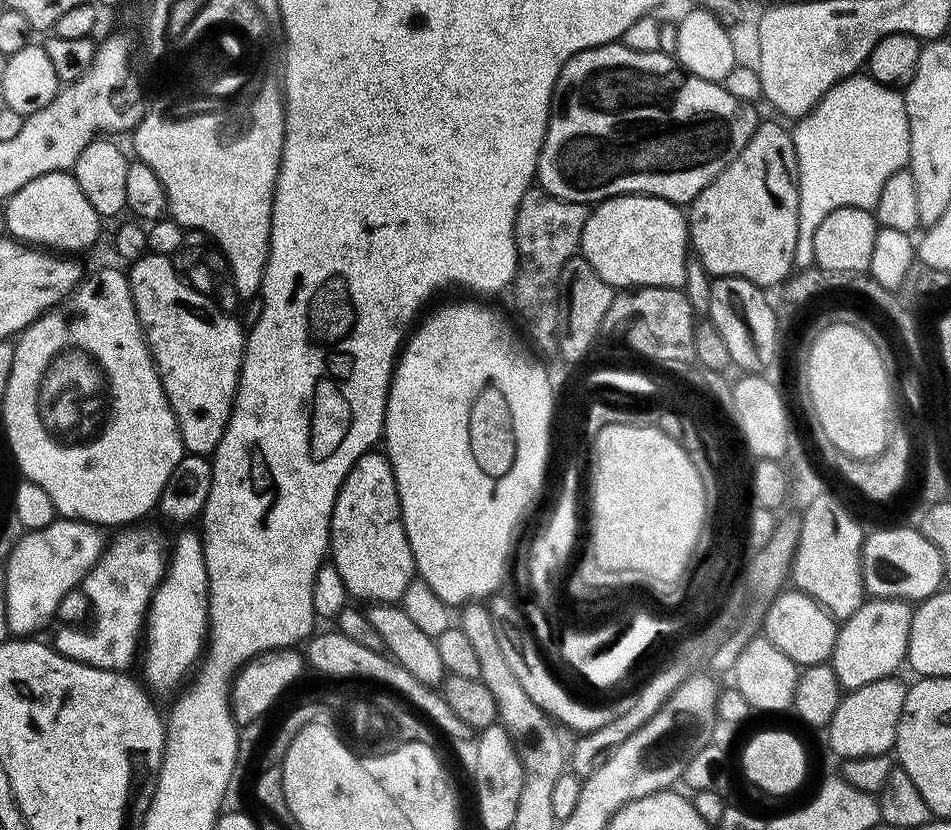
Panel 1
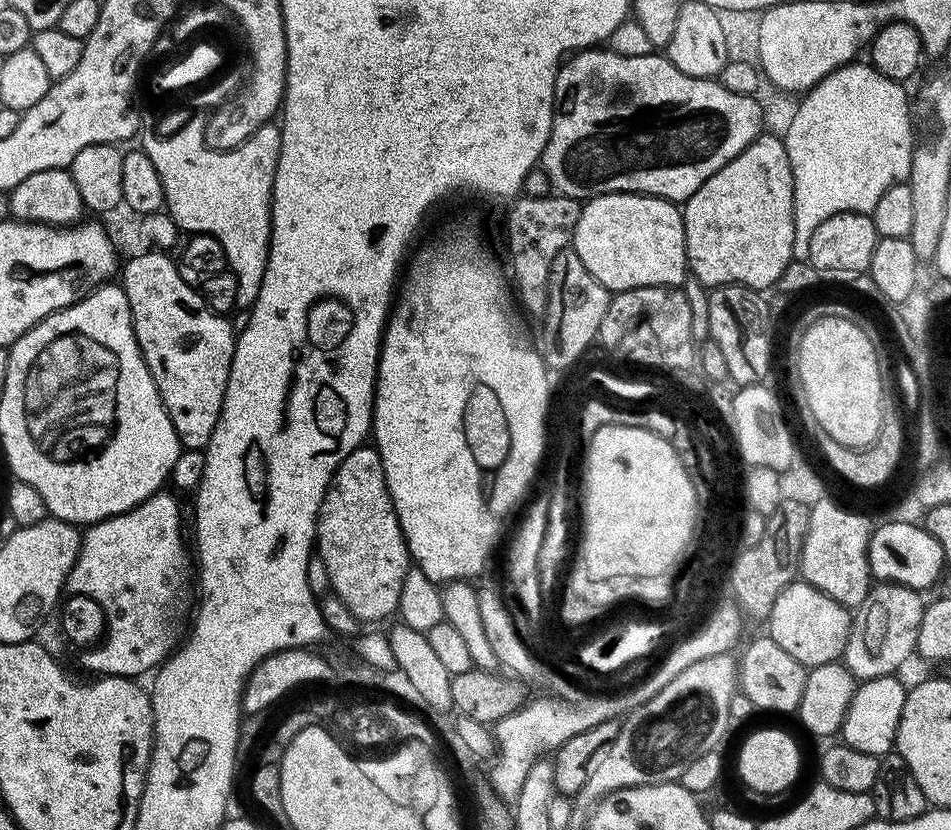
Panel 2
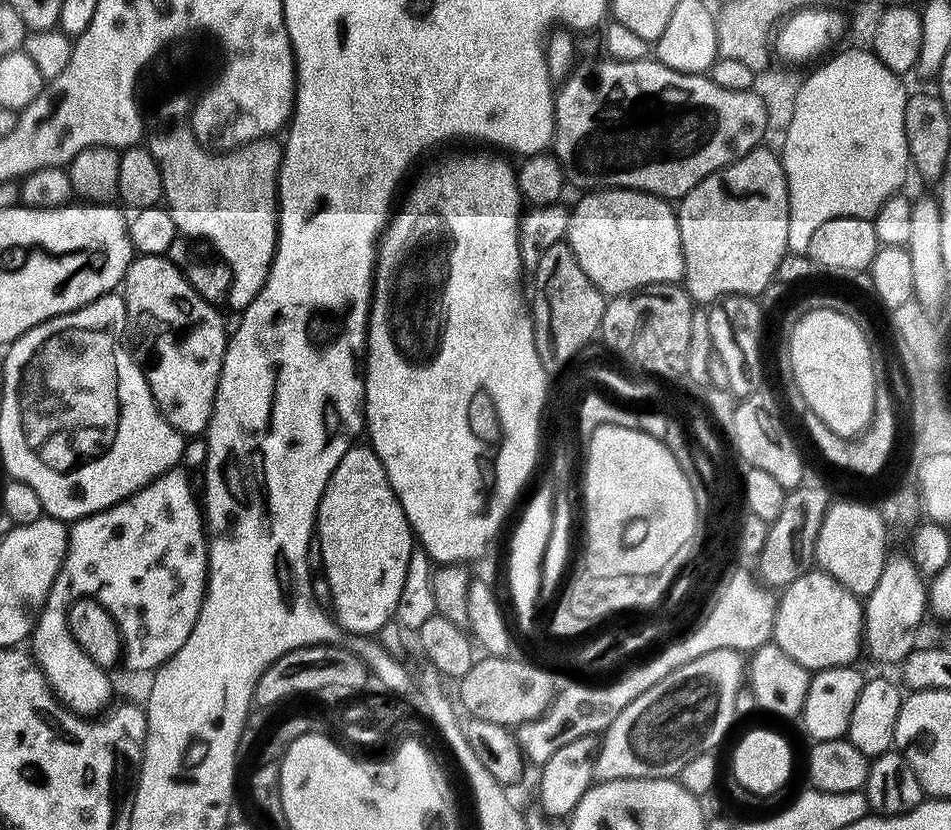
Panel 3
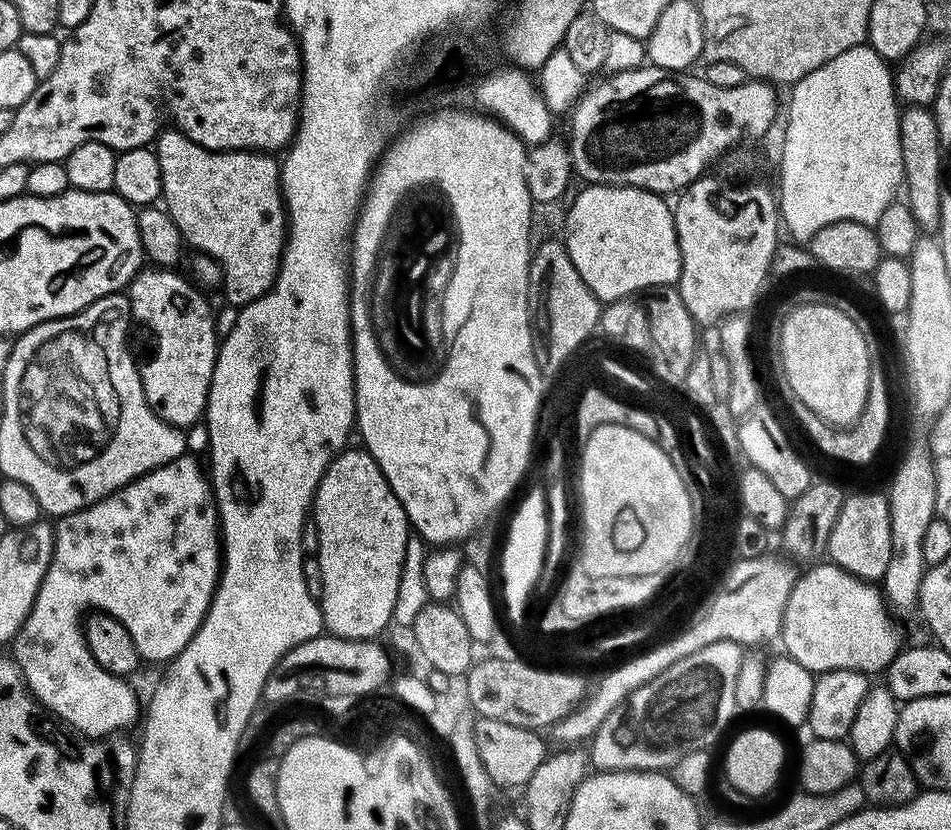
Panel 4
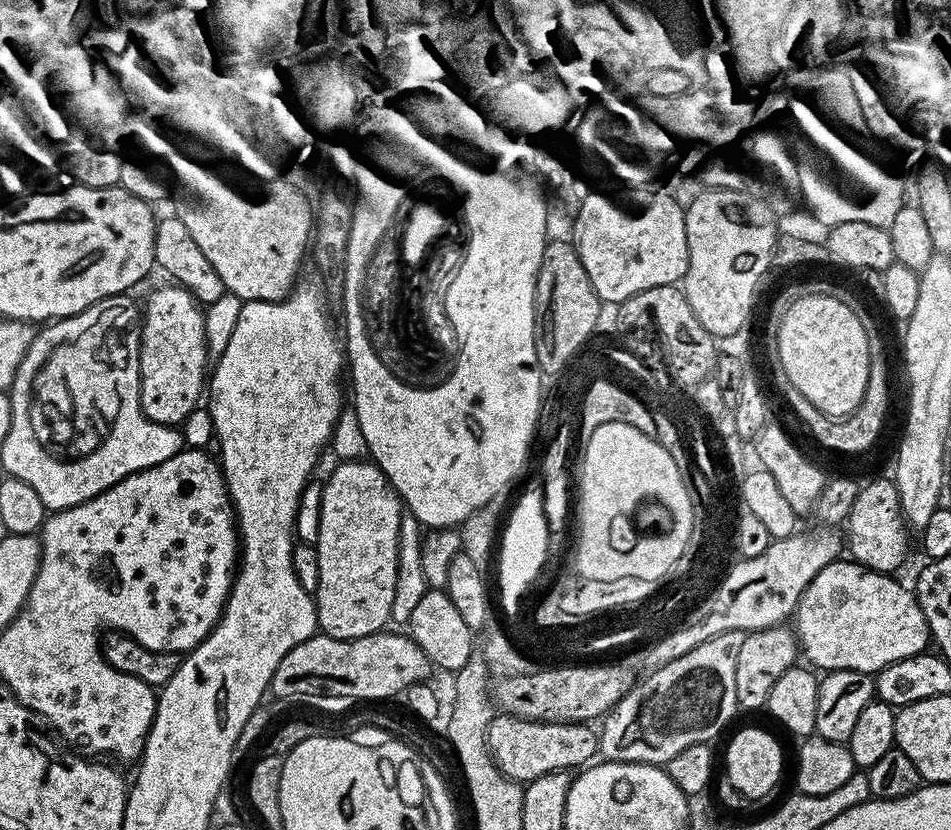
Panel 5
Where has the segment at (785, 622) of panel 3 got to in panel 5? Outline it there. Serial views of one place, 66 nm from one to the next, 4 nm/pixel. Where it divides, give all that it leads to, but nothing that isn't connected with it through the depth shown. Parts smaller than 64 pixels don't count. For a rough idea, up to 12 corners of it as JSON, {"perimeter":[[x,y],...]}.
{"perimeter":[[848,558],[796,603],[803,659],[875,674],[930,644],[913,589]]}

